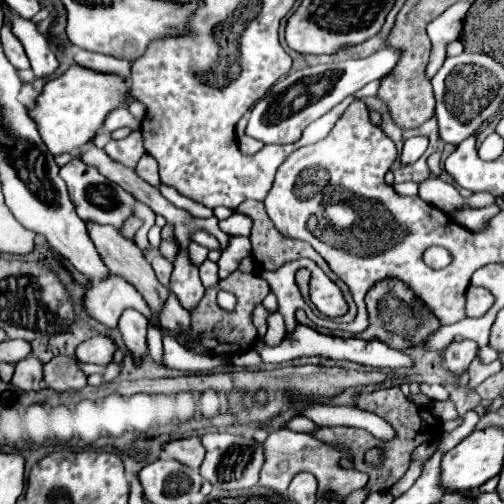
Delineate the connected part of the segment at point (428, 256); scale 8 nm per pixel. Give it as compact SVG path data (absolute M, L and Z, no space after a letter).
M436 246L436 248L428 248L426 254L424 254L424 262L430 264L430 268L444 268L448 266L452 260L450 252L442 246Z

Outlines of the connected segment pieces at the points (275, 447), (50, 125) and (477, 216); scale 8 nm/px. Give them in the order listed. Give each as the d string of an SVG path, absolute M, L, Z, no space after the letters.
M274 430L266 442L262 444L264 446L264 456L266 456L266 462L262 466L262 476L260 476L260 486L266 486L266 488L272 488L276 492L286 492L290 480L298 474L298 472L312 472L318 480L318 496L322 496L322 492L326 490L334 490L336 494L350 494L352 490L358 490L362 488L364 484L367 484L369 476L367 473L359 472L356 470L346 469L340 466L340 458L346 456L342 450L334 448L334 446L328 446L320 440L316 440L312 434L306 434L306 432L290 432L290 430Z
M74 64L66 70L66 74L50 80L44 86L44 92L38 96L30 116L36 120L40 136L50 154L56 156L62 152L72 152L90 142L102 128L106 116L112 110L126 106L128 98L130 86L128 80L122 80L122 76L106 76L106 72L90 72L88 68Z
M488 206L488 208L480 208L480 210L472 210L472 208L466 208L466 210L458 210L452 214L454 222L458 222L460 226L468 228L468 230L482 230L488 226L488 222L500 212L498 206Z

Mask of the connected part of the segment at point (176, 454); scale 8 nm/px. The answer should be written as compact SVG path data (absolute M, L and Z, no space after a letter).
M196 436L182 438L182 440L170 440L162 446L160 456L178 460L190 468L200 468L202 460L204 460L204 446L202 446L200 438L196 438Z

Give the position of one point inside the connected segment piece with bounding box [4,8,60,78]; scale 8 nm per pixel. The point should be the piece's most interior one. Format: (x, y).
(44, 63)

